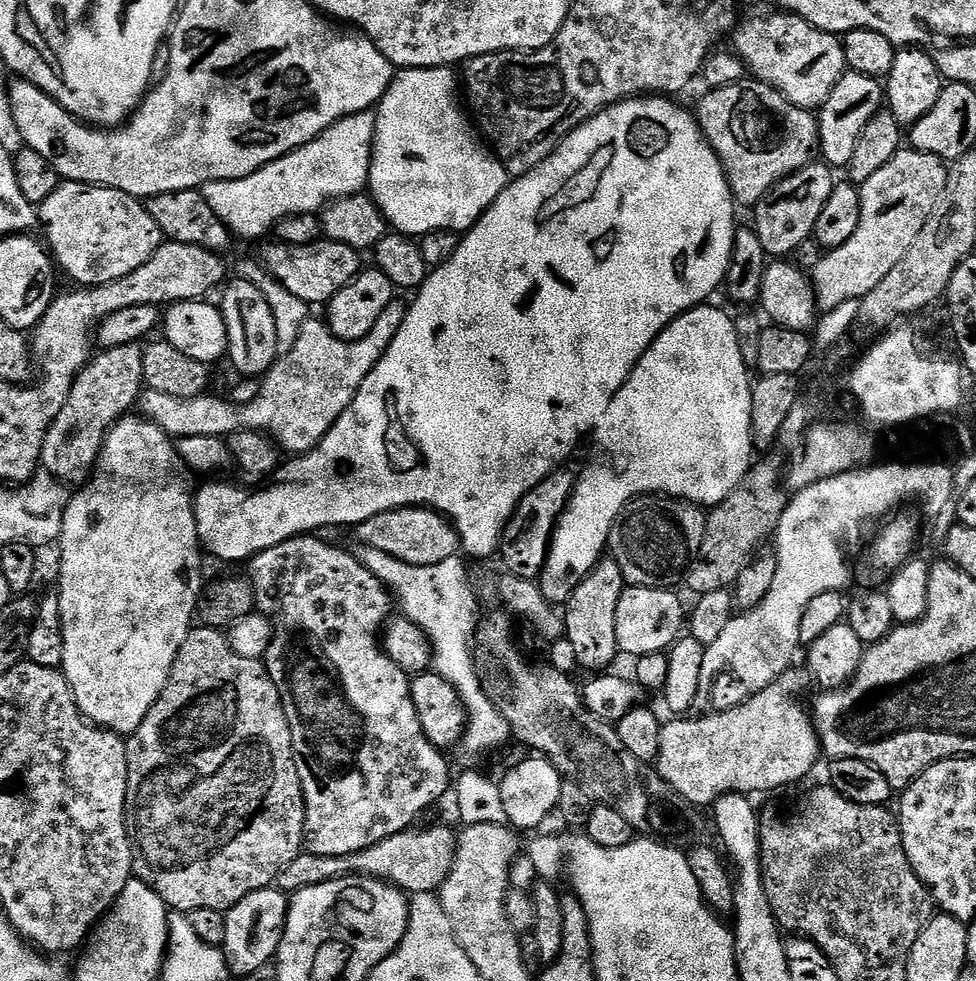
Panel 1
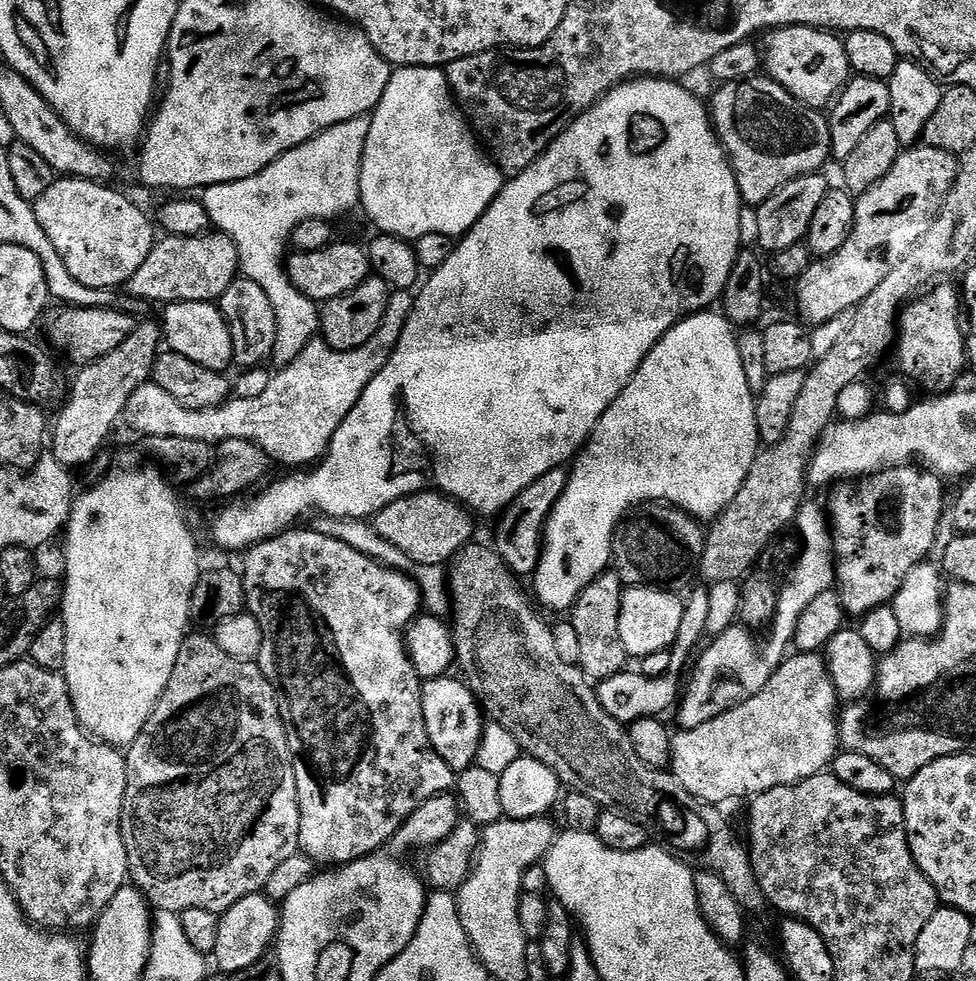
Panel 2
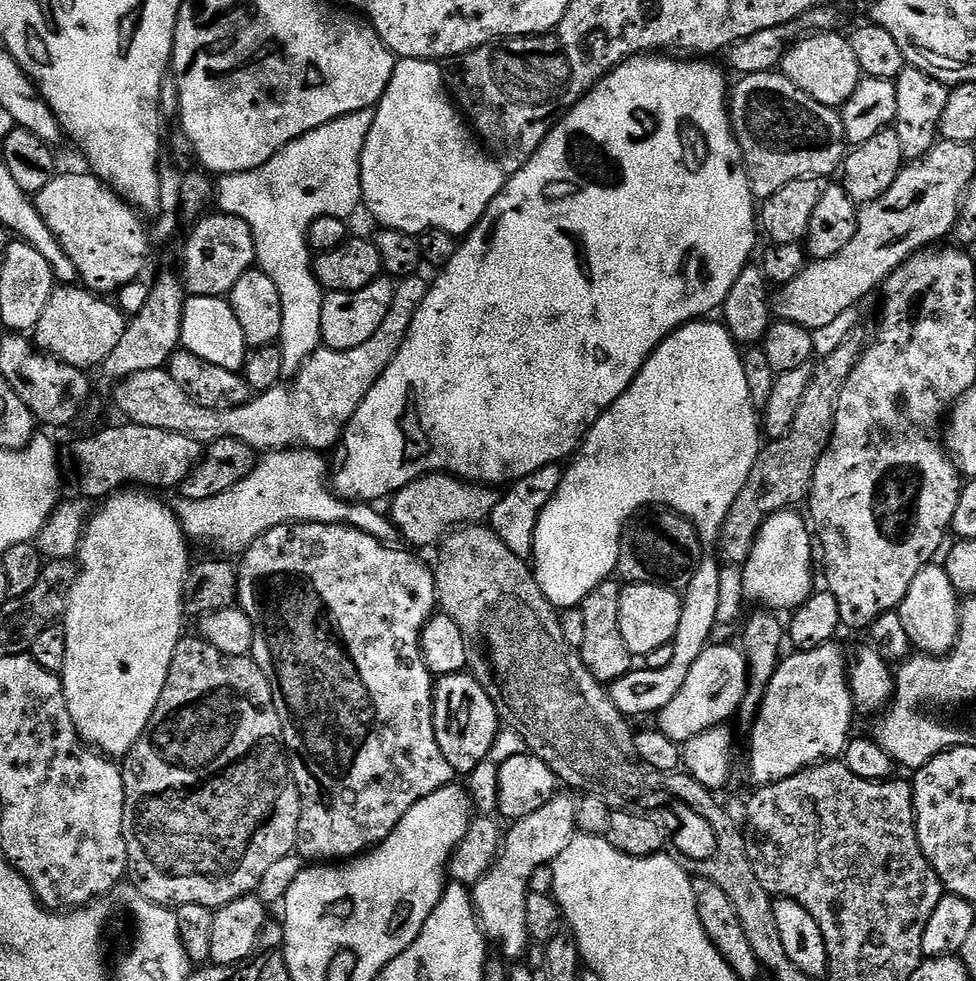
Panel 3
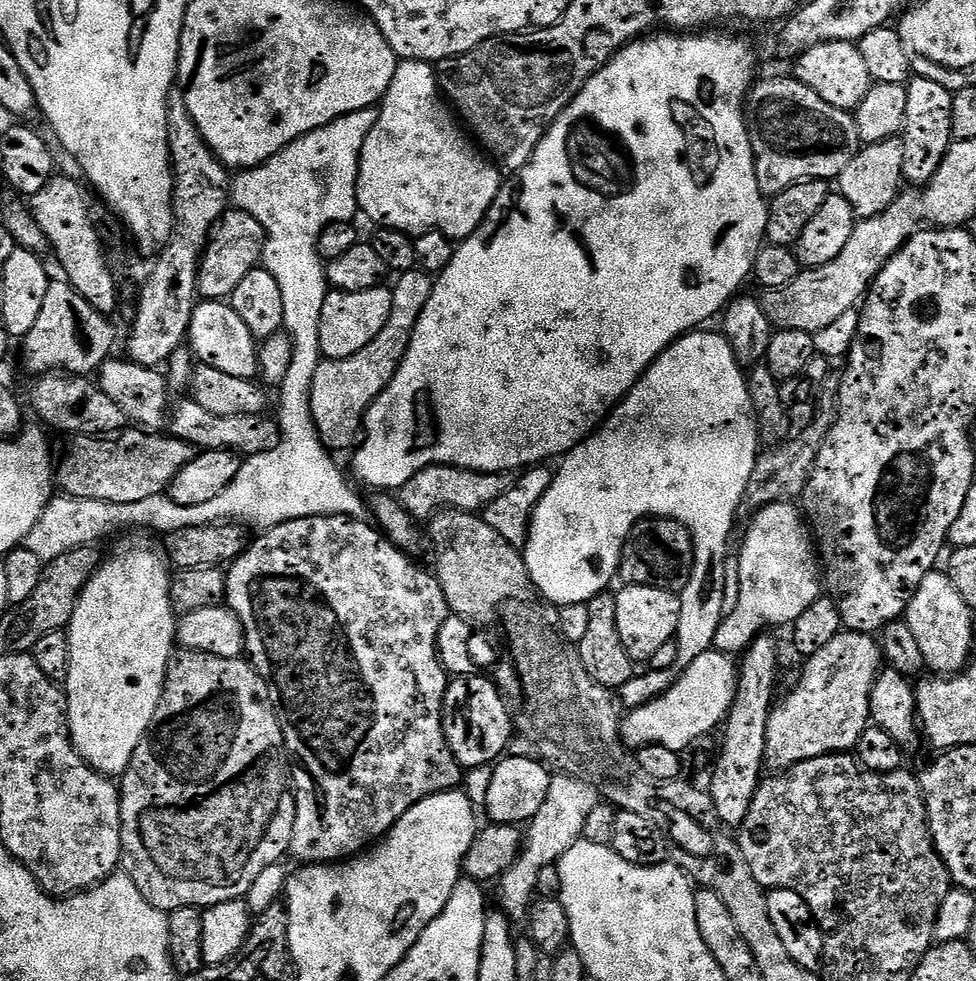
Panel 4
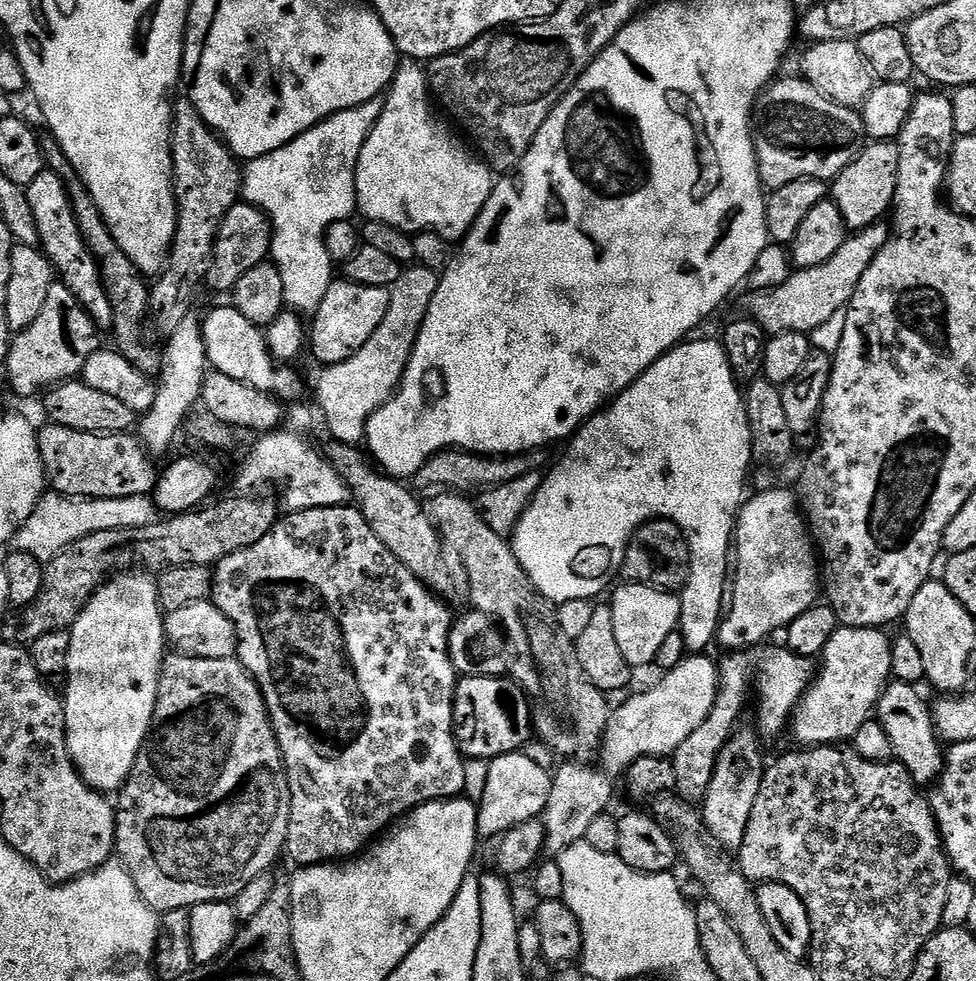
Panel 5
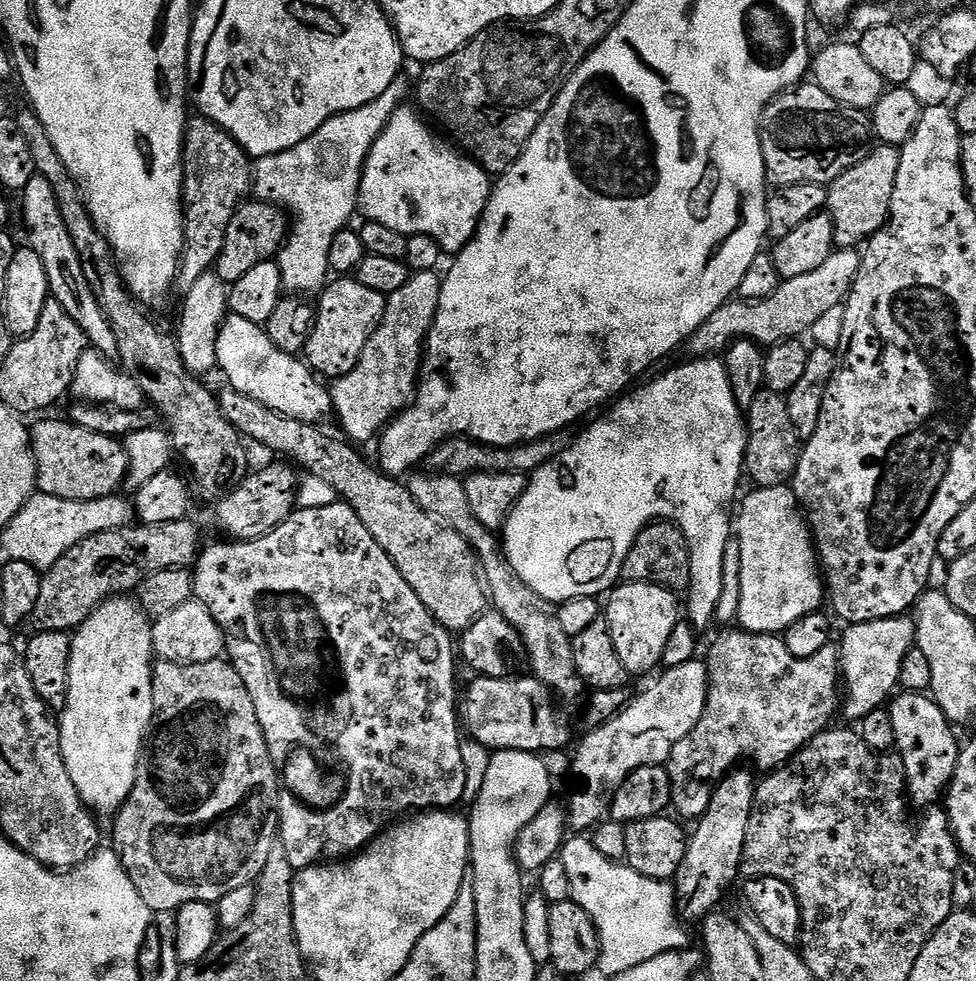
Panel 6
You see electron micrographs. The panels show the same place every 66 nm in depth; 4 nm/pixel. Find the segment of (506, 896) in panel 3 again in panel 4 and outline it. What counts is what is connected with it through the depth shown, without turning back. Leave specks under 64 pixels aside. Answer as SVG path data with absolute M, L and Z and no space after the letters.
M556 774L552 776L550 790L546 794L546 802L542 802L542 810L527 825L524 847L520 857L506 870L498 881L500 887L500 904L505 916L512 922L523 921L532 907L538 874L546 870L546 866L556 864L570 850L570 846L582 839L586 818L598 803L598 793L591 784L582 782L573 776Z

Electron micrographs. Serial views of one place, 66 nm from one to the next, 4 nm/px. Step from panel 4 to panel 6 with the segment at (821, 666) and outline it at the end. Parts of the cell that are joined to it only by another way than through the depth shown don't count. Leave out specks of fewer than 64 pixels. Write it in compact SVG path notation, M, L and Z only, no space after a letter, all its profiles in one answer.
M905 614L902 616L891 616L890 618L882 618L881 620L871 620L870 622L862 622L861 624L850 624L843 629L844 637L838 643L838 651L840 654L840 670L842 673L842 684L846 689L848 687L848 697L843 697L842 712L845 712L853 722L859 722L864 719L866 714L870 714L876 708L884 708L889 703L890 695L888 691L893 687L894 689L900 682L900 671L902 670L902 658L906 658L906 654L912 649L916 642L916 622L911 615Z

